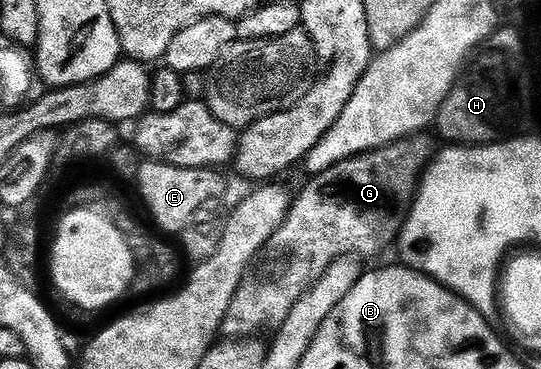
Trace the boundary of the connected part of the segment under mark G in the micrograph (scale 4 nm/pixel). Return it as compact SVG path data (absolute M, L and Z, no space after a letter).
M421 137L402 139L400 143L357 155L354 159L337 163L331 169L312 176L308 180L310 183L298 193L297 199L295 195L292 200L283 225L253 258L253 264L247 269L227 309L221 335L229 341L249 341L261 337L257 335L268 336L277 332L283 321L287 321L291 309L295 309L295 301L299 301L299 297L306 295L325 276L331 264L337 260L348 260L348 255L373 259L376 255L383 254L388 247L392 248L401 233L407 208L413 202L417 185L430 158L429 147L423 140Z

